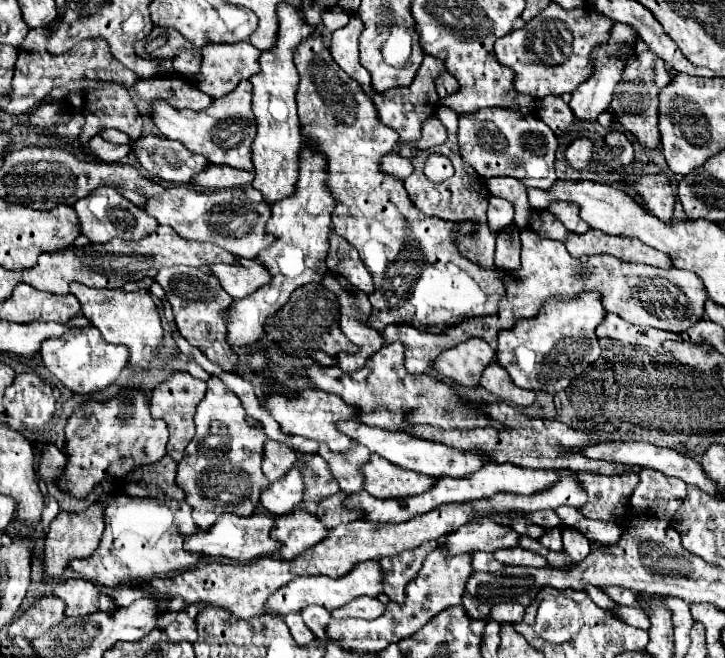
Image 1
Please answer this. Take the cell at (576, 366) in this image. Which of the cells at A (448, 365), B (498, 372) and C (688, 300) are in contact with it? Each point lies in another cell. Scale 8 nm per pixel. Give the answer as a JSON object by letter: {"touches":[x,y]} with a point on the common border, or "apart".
{"A":{"touches":[495,352]},"B":{"touches":[512,379]},"C":{"touches":[545,302]}}

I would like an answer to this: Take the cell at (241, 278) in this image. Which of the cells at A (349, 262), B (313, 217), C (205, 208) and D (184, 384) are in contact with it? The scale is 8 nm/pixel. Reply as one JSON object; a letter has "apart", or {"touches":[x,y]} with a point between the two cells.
{"A":"apart","B":{"touches":[262,285]},"C":{"touches":[245,258]},"D":"apart"}

